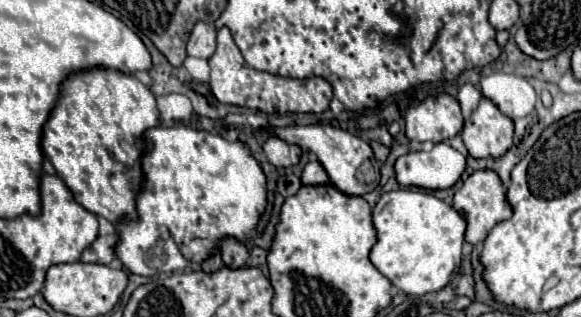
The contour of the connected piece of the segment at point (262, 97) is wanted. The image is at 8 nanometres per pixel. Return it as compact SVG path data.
M222 26L218 30L218 48L208 60L212 74L210 74L210 88L212 94L222 104L236 104L252 110L262 110L266 114L284 115L287 113L314 113L320 114L328 108L332 100L332 86L320 78L306 78L306 80L294 80L294 78L282 78L268 72L258 72L250 68L240 54L240 48L236 46L230 30Z

